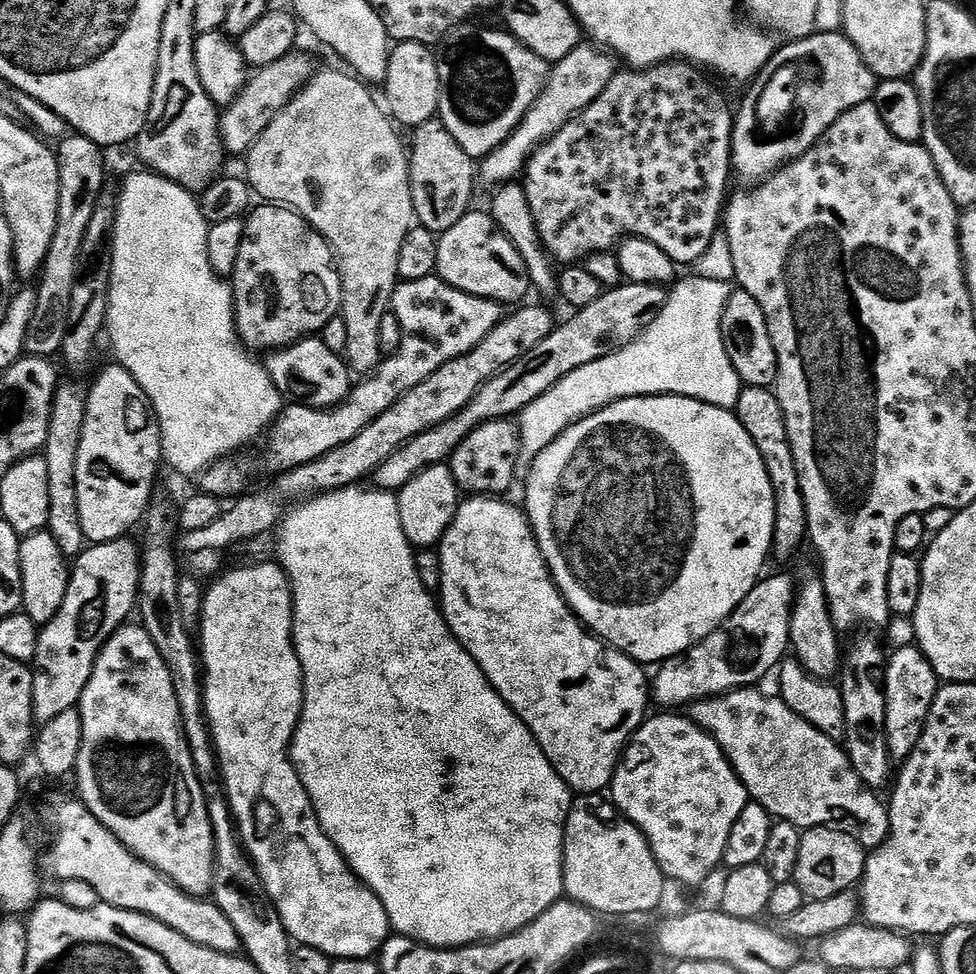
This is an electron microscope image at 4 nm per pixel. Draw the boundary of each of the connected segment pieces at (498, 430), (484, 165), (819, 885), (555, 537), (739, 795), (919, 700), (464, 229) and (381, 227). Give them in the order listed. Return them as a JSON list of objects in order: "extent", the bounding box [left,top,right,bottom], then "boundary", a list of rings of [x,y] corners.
[{"extent":[450,418,521,498],"boundary":[[[505,418],[479,424],[452,452],[450,467],[461,493],[500,498],[511,486],[516,476],[516,463],[521,463],[521,460],[519,427],[511,419]]]},{"extent":[479,42,617,186],"boundary":[[[581,42],[574,50],[570,50],[570,54],[566,54],[566,58],[555,61],[551,65],[544,89],[540,91],[519,126],[489,156],[479,161],[479,175],[483,179],[485,176],[493,186],[515,181],[516,175],[525,171],[525,164],[537,146],[545,143],[582,110],[586,110],[586,106],[590,106],[590,102],[594,102],[594,98],[598,98],[598,94],[602,94],[602,90],[610,86],[617,71],[617,57],[592,42]]]},{"extent":[795,826,866,900],"boundary":[[[839,826],[810,828],[804,832],[802,846],[798,849],[798,866],[795,884],[808,900],[834,898],[842,890],[856,888],[864,878],[866,849],[856,841],[851,832]]]},{"extent":[522,396,776,666],"boundary":[[[635,396],[625,400],[616,400],[613,404],[608,404],[605,408],[599,408],[596,412],[592,412],[589,416],[584,416],[581,420],[576,421],[575,424],[570,425],[569,428],[565,429],[560,436],[554,438],[542,450],[542,454],[538,454],[536,460],[531,461],[529,468],[532,469],[528,472],[528,485],[524,488],[524,504],[522,503],[522,508],[527,515],[528,523],[532,526],[532,532],[536,536],[536,541],[542,550],[544,560],[548,564],[548,573],[552,575],[552,580],[556,583],[557,588],[560,589],[560,593],[564,595],[564,601],[567,602],[568,607],[576,613],[576,617],[580,619],[580,623],[588,629],[589,633],[603,640],[605,644],[617,648],[619,652],[626,653],[631,660],[635,660],[641,666],[649,666],[648,664],[659,666],[670,658],[688,652],[698,642],[702,642],[714,629],[719,628],[727,620],[728,615],[740,605],[742,598],[746,598],[746,594],[750,594],[750,590],[754,590],[754,586],[760,583],[762,573],[765,571],[765,569],[763,570],[764,563],[769,563],[772,539],[774,538],[774,518],[776,517],[776,499],[772,489],[772,472],[763,454],[758,450],[758,446],[752,441],[750,434],[737,418],[735,411],[719,408],[689,396]]]},{"extent":[610,714,750,884],"boundary":[[[676,714],[664,715],[668,716],[654,717],[655,715],[653,715],[651,718],[645,719],[644,723],[636,729],[631,740],[628,741],[620,757],[620,762],[616,765],[616,773],[612,775],[610,799],[619,808],[620,814],[625,816],[648,839],[650,850],[669,881],[677,880],[680,884],[700,884],[716,867],[718,869],[721,867],[724,851],[726,850],[726,838],[730,838],[730,830],[734,827],[734,822],[738,822],[738,814],[742,814],[742,810],[750,803],[748,787],[738,778],[738,774],[732,769],[732,763],[729,762],[728,757],[725,756],[721,748],[716,745],[716,740],[713,736],[708,735],[696,723],[695,719],[688,717],[687,720],[684,716],[672,716]]]},{"extent":[884,647,938,758],"boundary":[[[919,647],[900,648],[889,655],[884,670],[884,697],[886,698],[886,732],[888,751],[896,758],[907,758],[924,729],[930,706],[938,691],[938,677]]]},{"extent":[435,211,530,306],"boundary":[[[468,211],[458,223],[450,226],[450,230],[439,237],[435,275],[445,280],[451,288],[457,288],[466,294],[495,300],[501,306],[519,305],[523,301],[520,299],[530,289],[526,262],[507,236],[501,233],[491,215],[487,211],[476,211]]]},{"extent":[246,71,417,374],"boundary":[[[317,71],[312,79],[297,92],[296,97],[288,103],[266,126],[266,130],[252,143],[252,147],[246,153],[248,159],[248,173],[246,179],[255,195],[261,201],[271,202],[292,209],[302,219],[307,220],[314,231],[331,246],[335,267],[340,273],[340,287],[342,289],[342,315],[346,322],[346,350],[343,355],[346,363],[353,373],[371,374],[376,371],[382,360],[379,348],[379,326],[376,319],[390,311],[392,296],[396,293],[396,285],[399,277],[399,251],[402,250],[402,242],[405,241],[409,231],[417,223],[414,210],[414,198],[410,194],[410,174],[408,173],[408,152],[406,144],[400,141],[397,125],[390,119],[387,111],[368,93],[369,85],[355,75],[347,76],[344,72],[320,72]]]}]

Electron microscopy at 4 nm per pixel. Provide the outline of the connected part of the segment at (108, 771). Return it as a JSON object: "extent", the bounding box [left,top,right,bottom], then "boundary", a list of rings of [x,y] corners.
{"extent":[74,623,216,897],"boundary":[[[125,623],[104,643],[78,711],[82,718],[82,746],[74,777],[80,787],[79,799],[139,860],[158,869],[183,892],[207,897],[216,869],[215,834],[188,741],[184,739],[172,675],[162,654],[158,654],[158,646],[150,642],[150,634],[139,623]]]}

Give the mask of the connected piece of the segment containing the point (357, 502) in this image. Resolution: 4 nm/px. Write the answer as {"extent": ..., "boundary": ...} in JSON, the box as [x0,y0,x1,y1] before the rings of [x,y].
{"extent":[278,486,574,948],"boundary":[[[369,486],[369,488],[364,487],[339,488],[337,492],[323,493],[317,496],[315,500],[309,500],[299,505],[291,514],[285,515],[282,527],[279,529],[279,532],[281,532],[280,557],[278,557],[278,560],[292,584],[292,644],[296,647],[298,662],[302,666],[302,674],[304,675],[304,705],[302,706],[302,714],[296,732],[292,736],[290,759],[296,768],[296,773],[306,790],[306,794],[310,798],[310,802],[314,806],[322,830],[332,839],[336,849],[344,855],[357,878],[382,902],[382,906],[388,915],[389,925],[399,935],[408,937],[417,945],[429,948],[466,948],[469,944],[498,940],[501,936],[509,936],[512,932],[519,932],[521,928],[524,928],[530,922],[534,922],[547,908],[554,906],[565,895],[564,827],[572,809],[574,793],[567,782],[556,773],[554,766],[550,766],[542,746],[538,746],[534,734],[522,722],[522,718],[518,718],[516,711],[497,694],[492,683],[486,678],[484,671],[478,666],[478,662],[474,662],[471,654],[458,643],[455,634],[448,628],[448,623],[444,621],[443,611],[434,599],[433,593],[428,592],[426,586],[422,586],[422,578],[418,578],[418,570],[416,569],[416,552],[402,530],[400,502],[397,493],[392,490],[377,490],[372,486]]]}

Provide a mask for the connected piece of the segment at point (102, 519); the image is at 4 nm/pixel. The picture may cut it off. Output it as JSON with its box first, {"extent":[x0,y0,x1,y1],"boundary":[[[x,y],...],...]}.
{"extent":[78,366,162,545],"boundary":[[[119,366],[106,369],[88,388],[82,442],[78,446],[78,518],[82,518],[82,534],[89,545],[127,537],[131,533],[128,531],[143,521],[152,502],[152,487],[159,468],[162,468],[160,425],[154,422],[146,394],[126,369]]]}

